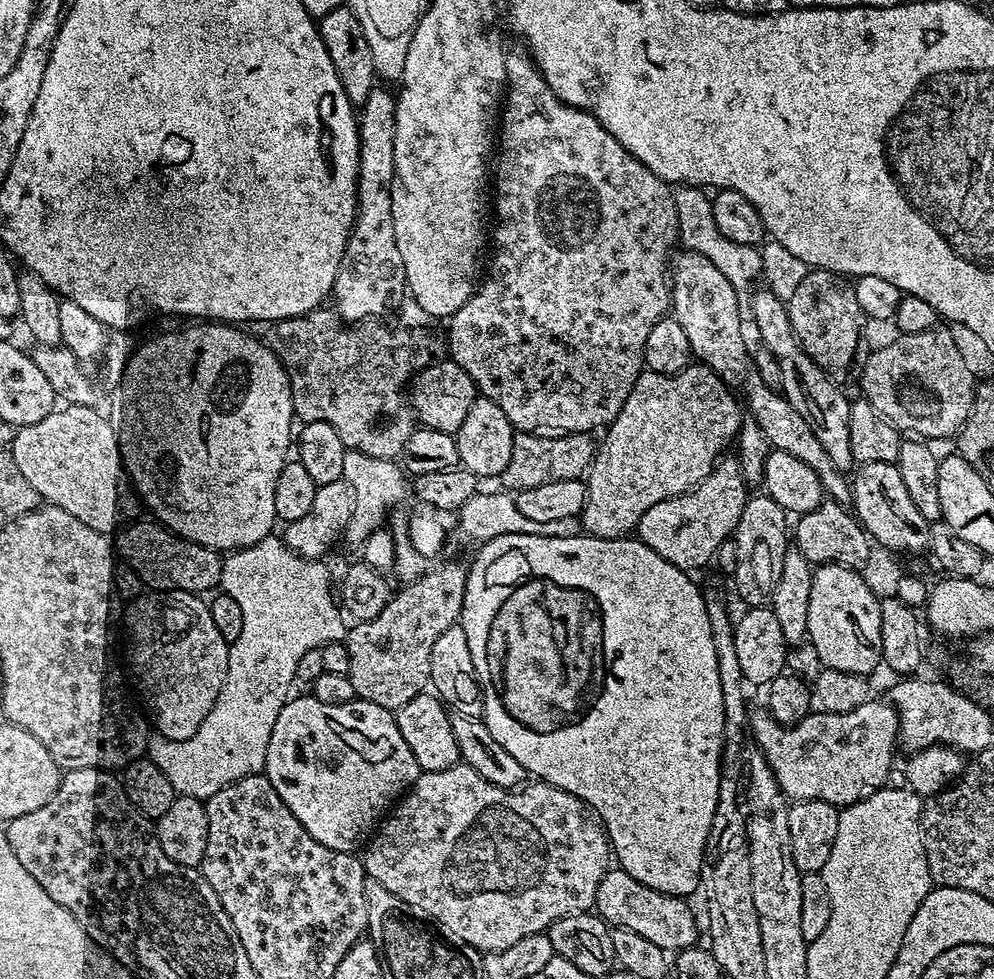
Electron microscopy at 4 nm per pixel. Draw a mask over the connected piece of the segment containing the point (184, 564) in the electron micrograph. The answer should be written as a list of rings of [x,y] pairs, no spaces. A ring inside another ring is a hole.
[[[151,523],[132,524],[128,529],[125,527],[115,537],[117,540],[114,540],[119,555],[121,552],[125,562],[128,563],[125,565],[136,573],[141,585],[152,590],[195,592],[197,594],[204,594],[207,588],[215,589],[219,585],[222,556],[217,549],[192,544],[189,540],[183,540],[175,532],[169,532],[159,523]]]

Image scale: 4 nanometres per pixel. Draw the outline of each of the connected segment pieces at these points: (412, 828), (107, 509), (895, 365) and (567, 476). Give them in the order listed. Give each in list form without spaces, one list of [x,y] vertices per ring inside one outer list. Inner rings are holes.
[[[463,762],[446,770],[421,772],[420,777],[408,789],[403,799],[383,817],[371,840],[372,845],[365,850],[364,856],[362,855],[365,877],[378,882],[378,886],[386,886],[386,890],[390,890],[394,898],[402,901],[417,917],[427,921],[441,937],[480,954],[506,950],[506,946],[514,946],[514,942],[522,938],[530,938],[530,934],[547,930],[558,918],[589,911],[596,903],[598,882],[610,867],[610,845],[607,835],[599,819],[590,814],[583,800],[566,790],[555,788],[553,784],[543,782],[528,782],[523,788],[515,790],[499,788],[486,782],[482,774],[470,770],[470,766],[466,766]]]
[[[87,404],[57,407],[49,416],[42,418],[42,422],[15,429],[10,451],[14,462],[18,462],[18,470],[22,470],[26,482],[30,482],[34,490],[38,490],[45,505],[66,510],[66,514],[78,518],[82,526],[90,526],[90,530],[112,534],[121,527],[120,515],[128,504],[128,496],[124,493],[126,469],[124,457],[120,454],[120,439],[113,421],[109,417],[108,421],[102,413],[95,412],[94,409],[95,407]]]
[[[935,326],[920,333],[899,335],[890,346],[872,350],[868,355],[862,372],[863,397],[895,426],[897,432],[925,442],[952,438],[959,433],[972,410],[976,378],[966,368],[949,327]]]
[[[516,432],[512,437],[510,458],[506,462],[506,470],[498,477],[499,487],[515,494],[522,490],[530,490],[534,486],[546,486],[550,482],[566,482],[581,479],[587,473],[594,455],[593,437],[586,432],[576,432],[573,436],[535,436],[529,432]]]

